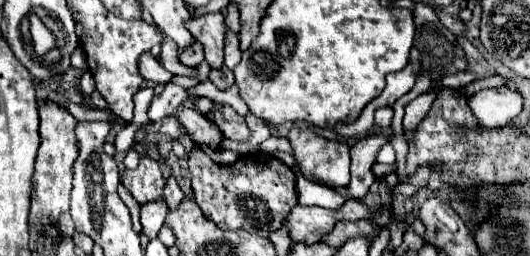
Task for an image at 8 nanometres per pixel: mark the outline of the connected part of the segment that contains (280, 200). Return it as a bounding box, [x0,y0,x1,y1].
[189,149,297,237]

